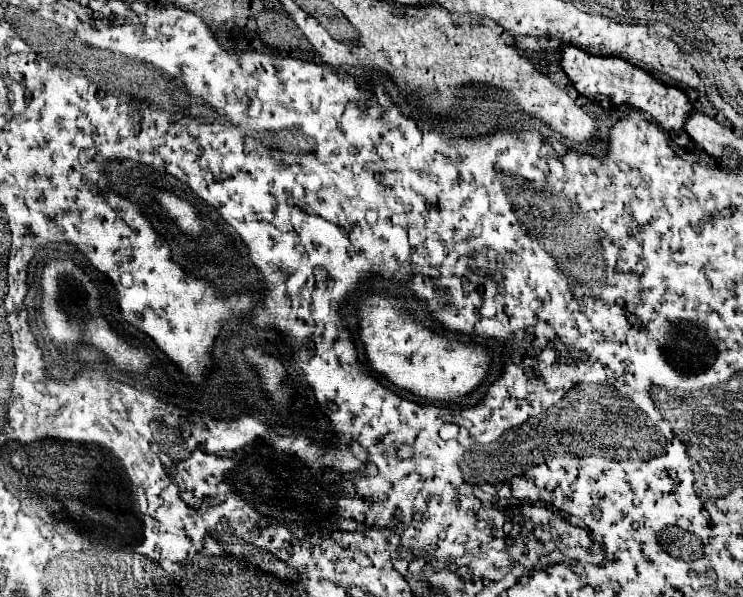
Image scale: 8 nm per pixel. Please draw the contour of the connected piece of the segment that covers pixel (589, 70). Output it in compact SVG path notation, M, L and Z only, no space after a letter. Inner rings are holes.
M564 45L558 51L558 65L566 71L572 85L588 99L600 103L604 109L608 109L610 105L622 105L622 103L634 109L640 109L648 113L670 135L670 139L676 145L692 149L692 141L684 131L684 119L688 119L688 115L692 113L692 105L680 89L660 83L650 73L630 65L628 61L622 61L618 57L594 57L572 45Z

